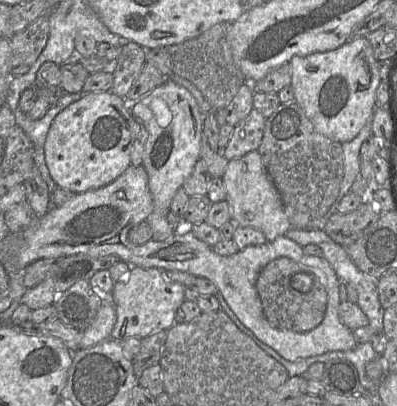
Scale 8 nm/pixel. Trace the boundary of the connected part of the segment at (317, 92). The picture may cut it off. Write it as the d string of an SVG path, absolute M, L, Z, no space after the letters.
M365 37L351 38L334 50L294 56L289 64L294 100L316 130L339 143L354 139L373 116L376 91L381 82L381 71L368 40Z

